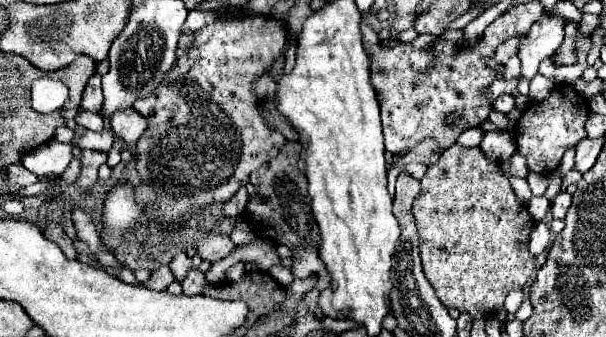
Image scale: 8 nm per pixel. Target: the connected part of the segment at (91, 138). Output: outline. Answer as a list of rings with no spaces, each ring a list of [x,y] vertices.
[[[105,124],[105,128],[101,132],[91,132],[91,130],[83,130],[81,136],[75,140],[75,146],[79,148],[89,148],[89,150],[99,150],[99,152],[109,152],[113,146],[113,130],[109,124]]]

